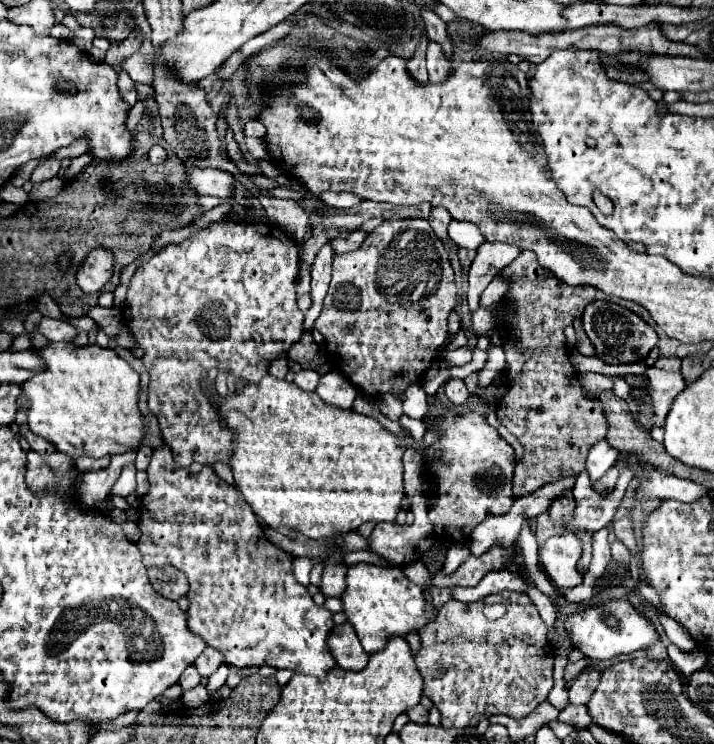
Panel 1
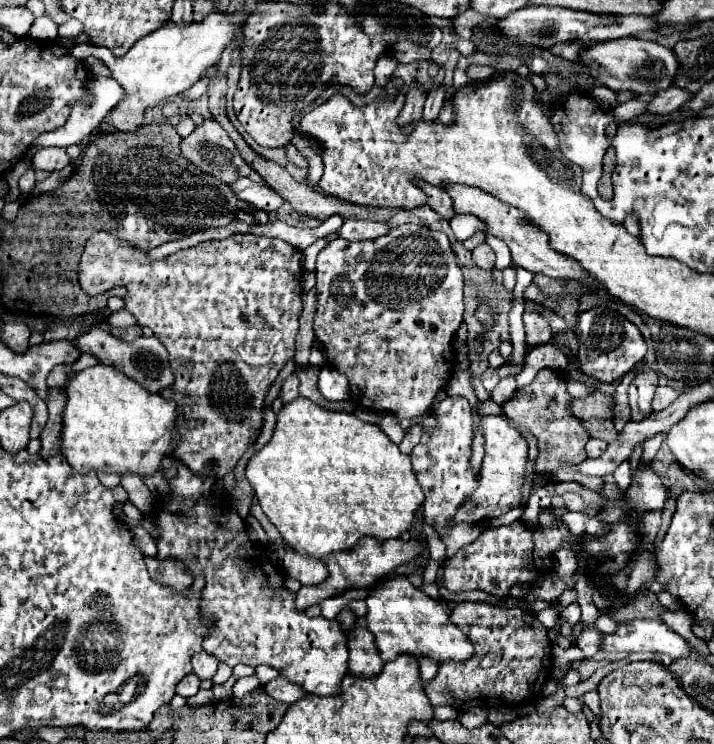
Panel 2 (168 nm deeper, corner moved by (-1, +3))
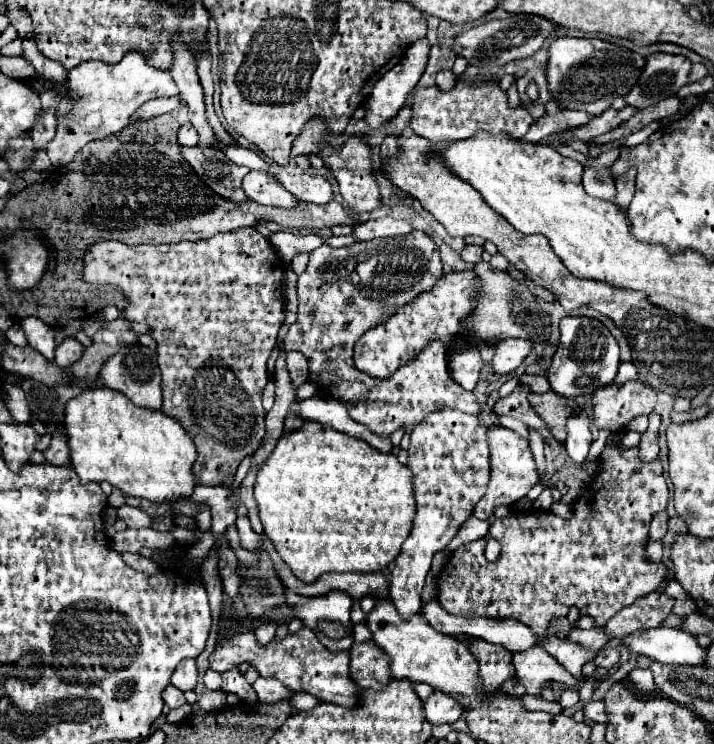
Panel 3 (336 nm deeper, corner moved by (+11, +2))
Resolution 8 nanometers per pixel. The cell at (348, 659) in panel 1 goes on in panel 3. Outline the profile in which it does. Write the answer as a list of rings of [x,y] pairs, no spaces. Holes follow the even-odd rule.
[[[354,641],[350,647],[350,677],[362,689],[382,689],[392,679],[386,653],[372,641]]]

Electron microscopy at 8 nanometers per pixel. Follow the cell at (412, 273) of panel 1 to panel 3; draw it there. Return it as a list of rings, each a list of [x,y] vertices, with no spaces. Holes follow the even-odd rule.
[[[412,231],[404,237],[400,235],[388,239],[360,241],[340,249],[322,245],[310,253],[310,263],[306,271],[298,277],[298,319],[296,323],[290,325],[284,337],[284,349],[302,351],[308,357],[310,379],[318,381],[322,391],[344,401],[350,417],[380,437],[390,437],[396,429],[412,429],[430,411],[440,407],[454,407],[464,413],[478,415],[480,405],[474,393],[462,389],[450,377],[444,343],[436,343],[436,341],[428,343],[428,347],[424,347],[424,351],[420,351],[420,355],[416,355],[412,363],[406,363],[388,379],[372,379],[370,375],[364,375],[364,371],[356,371],[356,365],[352,363],[352,347],[366,331],[376,327],[376,323],[384,323],[384,319],[388,315],[394,315],[400,305],[410,303],[416,295],[424,291],[430,291],[440,281],[442,275],[444,273],[442,273],[440,249],[422,231]]]

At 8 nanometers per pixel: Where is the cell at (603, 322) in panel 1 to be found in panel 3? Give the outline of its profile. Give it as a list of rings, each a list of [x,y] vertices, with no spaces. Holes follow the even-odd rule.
[[[564,317],[560,321],[560,345],[548,367],[552,391],[564,397],[580,397],[614,381],[620,365],[620,347],[602,321],[592,317]]]

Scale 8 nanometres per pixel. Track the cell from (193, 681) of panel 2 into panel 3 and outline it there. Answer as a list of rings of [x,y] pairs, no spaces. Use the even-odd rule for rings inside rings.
[[[168,685],[168,687],[164,689],[164,695],[162,695],[162,699],[164,699],[164,703],[166,703],[168,707],[180,707],[180,705],[184,705],[184,703],[186,703],[186,699],[184,699],[184,693],[182,693],[180,689],[172,687],[172,685]]]

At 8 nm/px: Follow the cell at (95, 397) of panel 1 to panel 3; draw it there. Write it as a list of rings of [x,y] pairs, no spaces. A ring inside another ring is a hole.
[[[108,387],[86,389],[66,405],[64,427],[68,435],[70,461],[80,483],[108,481],[126,495],[144,497],[154,503],[188,497],[196,485],[192,471],[196,447],[182,425],[164,415],[136,407],[126,395]]]

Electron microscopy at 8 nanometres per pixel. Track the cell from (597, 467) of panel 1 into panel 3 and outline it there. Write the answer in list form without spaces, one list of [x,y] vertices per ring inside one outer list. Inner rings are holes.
[[[580,411],[568,421],[568,439],[564,443],[564,449],[576,465],[582,465],[590,453],[590,445],[592,433],[588,429],[588,417],[584,411]]]

